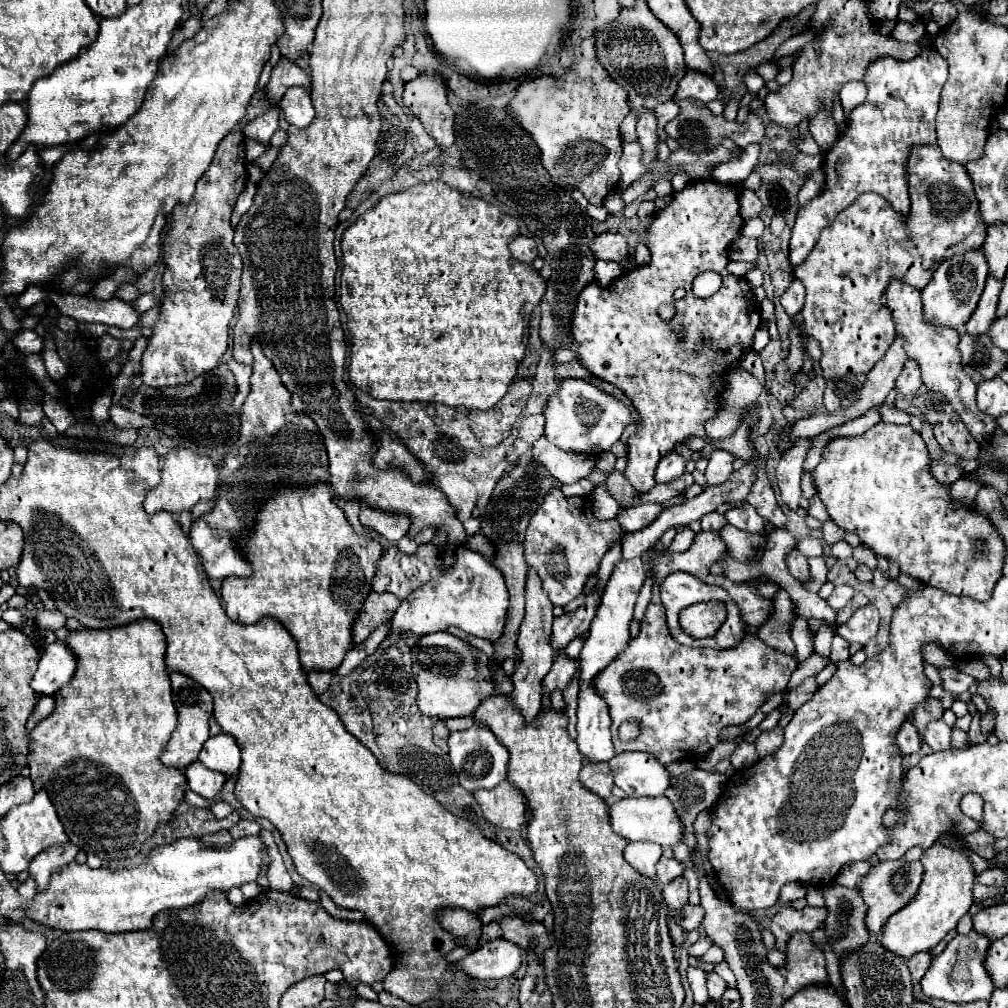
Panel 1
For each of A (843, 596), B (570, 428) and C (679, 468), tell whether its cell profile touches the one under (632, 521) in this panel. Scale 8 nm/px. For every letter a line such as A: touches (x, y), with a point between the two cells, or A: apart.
A: apart
B: apart
C: apart

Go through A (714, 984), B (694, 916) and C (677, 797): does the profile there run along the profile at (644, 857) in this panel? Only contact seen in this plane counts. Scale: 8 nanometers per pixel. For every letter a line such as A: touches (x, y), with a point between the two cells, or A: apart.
A: apart
B: apart
C: apart

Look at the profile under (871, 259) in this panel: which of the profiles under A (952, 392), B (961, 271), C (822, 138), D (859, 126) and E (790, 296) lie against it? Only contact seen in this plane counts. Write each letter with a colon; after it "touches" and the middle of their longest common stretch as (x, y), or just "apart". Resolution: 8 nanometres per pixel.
A: touches (903, 281)
B: touches (946, 259)
C: apart
D: touches (879, 195)
E: touches (804, 292)

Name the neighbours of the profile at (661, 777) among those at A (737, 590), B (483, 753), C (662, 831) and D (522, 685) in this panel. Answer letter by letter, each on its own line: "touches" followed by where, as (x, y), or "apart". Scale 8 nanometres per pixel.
A: touches (644, 752)
B: apart
C: touches (646, 796)
D: apart

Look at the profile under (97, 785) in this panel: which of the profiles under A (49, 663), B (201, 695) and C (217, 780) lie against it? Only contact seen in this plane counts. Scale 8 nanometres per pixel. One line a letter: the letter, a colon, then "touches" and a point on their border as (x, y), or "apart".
A: touches (75, 670)
B: touches (173, 730)
C: touches (186, 779)

